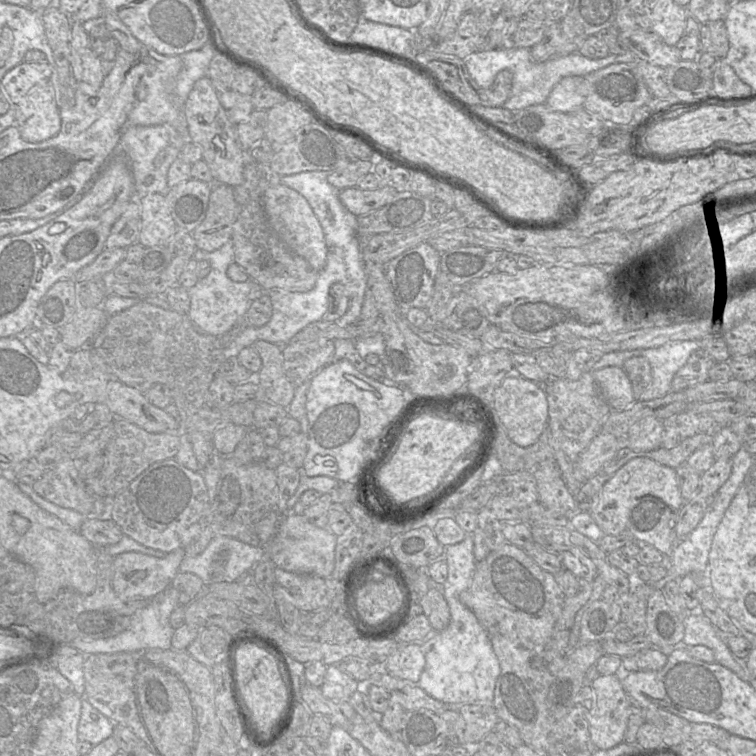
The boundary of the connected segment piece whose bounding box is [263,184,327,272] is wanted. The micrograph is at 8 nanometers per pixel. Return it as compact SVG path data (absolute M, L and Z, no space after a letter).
M278 184L264 192L263 208L270 227L283 244L320 272L326 264L327 247L322 227L307 200L288 186Z

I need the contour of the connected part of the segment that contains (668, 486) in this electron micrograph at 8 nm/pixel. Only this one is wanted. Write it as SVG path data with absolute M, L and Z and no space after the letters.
M636 457L605 482L590 514L605 534L632 534L640 543L652 545L669 556L675 545L674 523L683 503L674 468L647 457Z

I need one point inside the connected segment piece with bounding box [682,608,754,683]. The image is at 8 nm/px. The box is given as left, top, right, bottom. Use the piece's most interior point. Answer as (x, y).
(698, 629)

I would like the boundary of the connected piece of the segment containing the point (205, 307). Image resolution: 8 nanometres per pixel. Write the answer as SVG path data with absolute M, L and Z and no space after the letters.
M232 239L225 245L225 248L209 253L198 250L193 257L197 261L208 261L211 264L211 270L208 276L200 279L188 289L191 301L188 316L204 332L219 337L230 331L238 322L245 322L244 319L251 303L251 281L234 282L227 276L227 268L234 262Z

